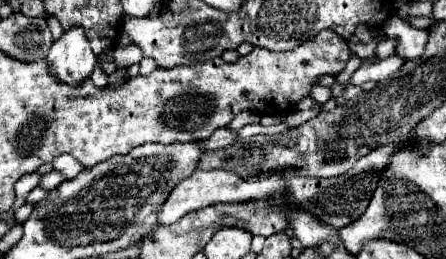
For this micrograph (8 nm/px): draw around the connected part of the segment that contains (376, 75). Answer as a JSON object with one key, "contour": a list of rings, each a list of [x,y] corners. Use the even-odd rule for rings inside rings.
{"contour":[[[390,55],[386,59],[378,59],[376,63],[364,61],[350,77],[350,85],[362,85],[364,81],[384,81],[392,77],[406,59],[400,55]]]}

